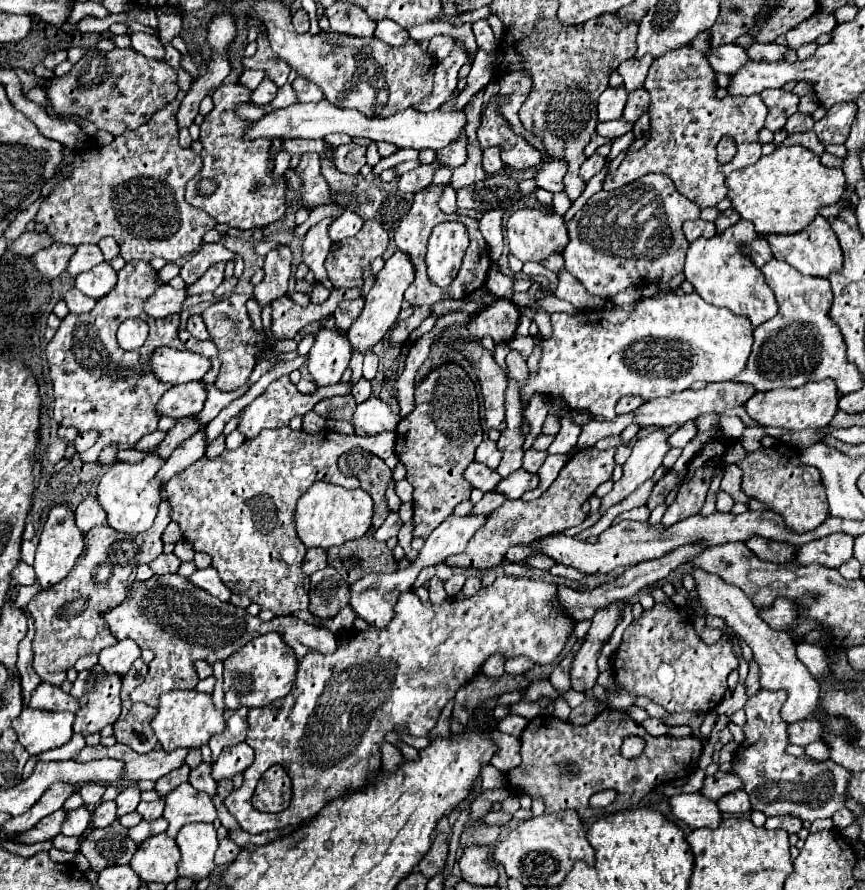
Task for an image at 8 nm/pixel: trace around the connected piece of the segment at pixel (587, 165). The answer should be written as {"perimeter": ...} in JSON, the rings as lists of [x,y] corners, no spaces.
{"perimeter":[[[592,154],[592,156],[586,158],[586,162],[582,164],[582,168],[580,168],[580,178],[582,178],[584,182],[588,182],[594,174],[598,174],[598,172],[604,168],[604,164],[606,164],[606,158],[602,158],[602,156],[598,156],[598,154]]]}

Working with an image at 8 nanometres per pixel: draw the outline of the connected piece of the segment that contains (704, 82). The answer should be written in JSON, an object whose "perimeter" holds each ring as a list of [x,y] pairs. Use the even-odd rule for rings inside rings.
{"perimeter":[[[692,46],[668,52],[654,60],[644,88],[650,94],[650,138],[638,152],[626,154],[616,174],[606,176],[604,190],[620,188],[650,172],[662,172],[672,178],[682,196],[700,208],[716,206],[728,196],[726,172],[746,168],[762,156],[758,130],[764,126],[764,118],[768,114],[766,104],[760,96],[718,98],[716,74],[710,70],[704,54],[698,54]],[[724,136],[734,138],[738,148],[738,154],[728,164],[720,164],[716,160],[716,144]]]}

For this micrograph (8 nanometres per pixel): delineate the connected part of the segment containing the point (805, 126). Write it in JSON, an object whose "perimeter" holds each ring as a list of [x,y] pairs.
{"perimeter":[[[796,112],[796,114],[786,122],[784,130],[786,130],[788,134],[794,134],[794,132],[808,132],[808,130],[812,130],[812,126],[814,126],[814,120],[812,120],[810,116],[804,116],[804,114]]]}

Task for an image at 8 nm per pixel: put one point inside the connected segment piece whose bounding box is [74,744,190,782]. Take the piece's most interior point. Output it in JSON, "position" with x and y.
{"position":[153,765]}

